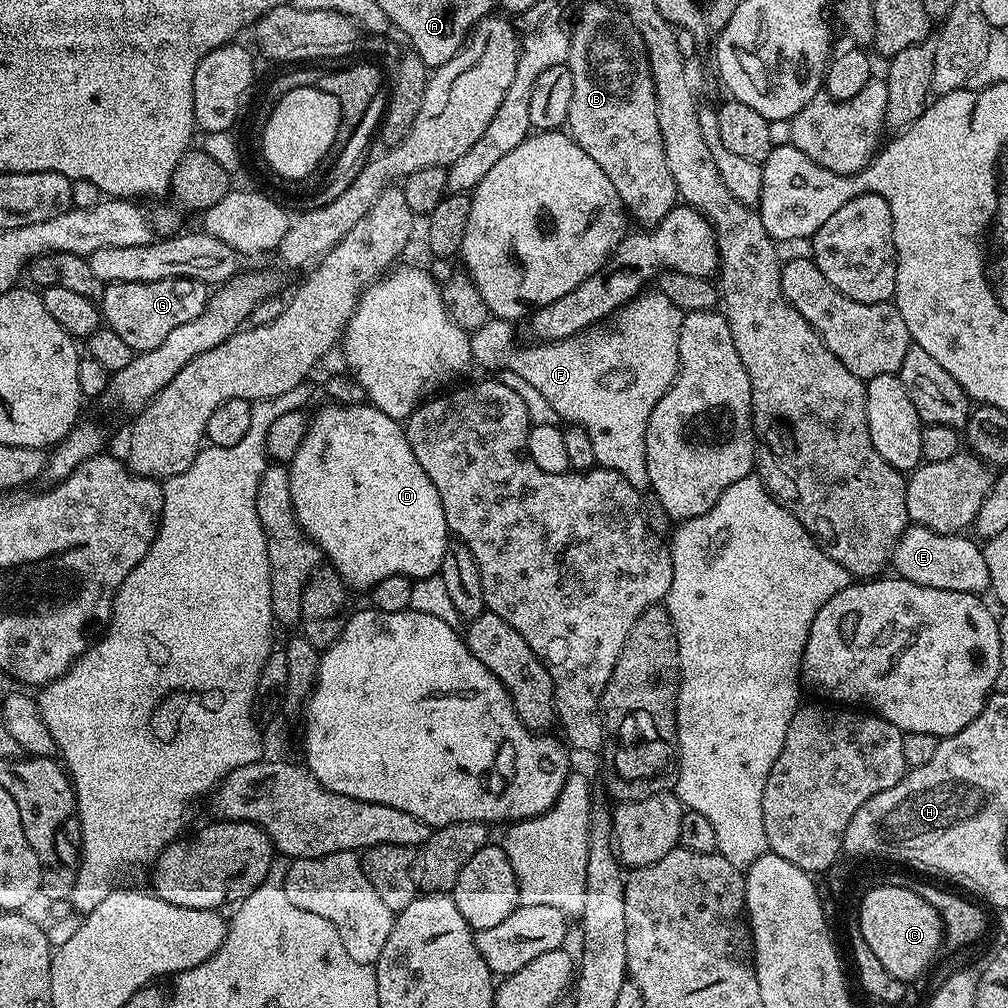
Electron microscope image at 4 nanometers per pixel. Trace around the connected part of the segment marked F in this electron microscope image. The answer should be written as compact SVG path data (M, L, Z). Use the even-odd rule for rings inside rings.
M645 290L629 300L619 312L611 317L608 326L593 326L565 340L549 340L533 343L533 348L524 348L516 352L512 341L513 325L507 320L489 318L476 332L471 333L472 359L484 368L509 368L512 372L499 373L498 378L522 402L526 402L526 414L532 424L550 426L556 424L556 412L569 425L579 426L590 436L594 446L594 458L601 468L609 468L631 484L639 485L647 481L646 454L644 453L644 431L654 406L668 392L668 387L676 381L676 372L680 369L678 354L678 334L684 321L684 313L666 294L659 290Z

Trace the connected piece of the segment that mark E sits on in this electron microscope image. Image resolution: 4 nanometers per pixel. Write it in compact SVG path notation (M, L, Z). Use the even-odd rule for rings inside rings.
M909 525L892 549L892 568L901 579L924 588L981 595L990 587L988 567L981 545L966 537L961 533L942 535L920 525Z

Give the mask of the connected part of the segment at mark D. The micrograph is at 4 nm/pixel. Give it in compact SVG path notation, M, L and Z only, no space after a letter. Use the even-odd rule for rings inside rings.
M332 402L328 406L311 417L306 434L287 465L290 498L300 531L320 547L327 563L352 590L370 590L382 578L391 576L437 575L450 543L446 514L434 482L426 478L426 470L422 470L418 458L414 458L414 450L410 450L403 423L367 402Z

